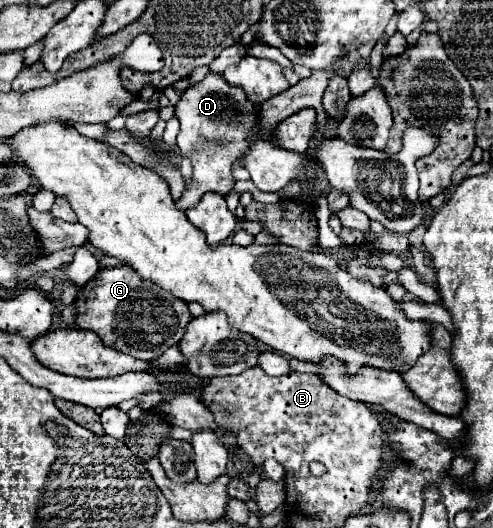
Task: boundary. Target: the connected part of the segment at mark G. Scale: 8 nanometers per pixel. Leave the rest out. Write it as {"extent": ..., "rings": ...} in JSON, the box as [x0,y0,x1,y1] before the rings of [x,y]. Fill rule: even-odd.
{"extent":[76,264,188,362],"rings":[[[122,264],[114,268],[102,268],[76,296],[76,328],[92,330],[110,348],[124,352],[132,358],[152,362],[162,356],[170,346],[178,344],[188,320],[184,302],[156,284],[148,284],[136,276],[136,272]]]}

